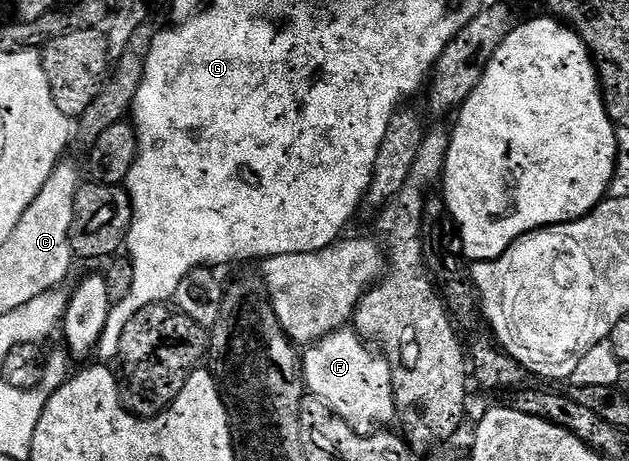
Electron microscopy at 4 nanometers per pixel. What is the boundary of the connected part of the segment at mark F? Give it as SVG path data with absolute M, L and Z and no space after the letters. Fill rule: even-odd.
M355 328L339 329L305 348L302 353L302 372L307 392L328 404L351 429L371 435L397 420L388 360L363 340Z

